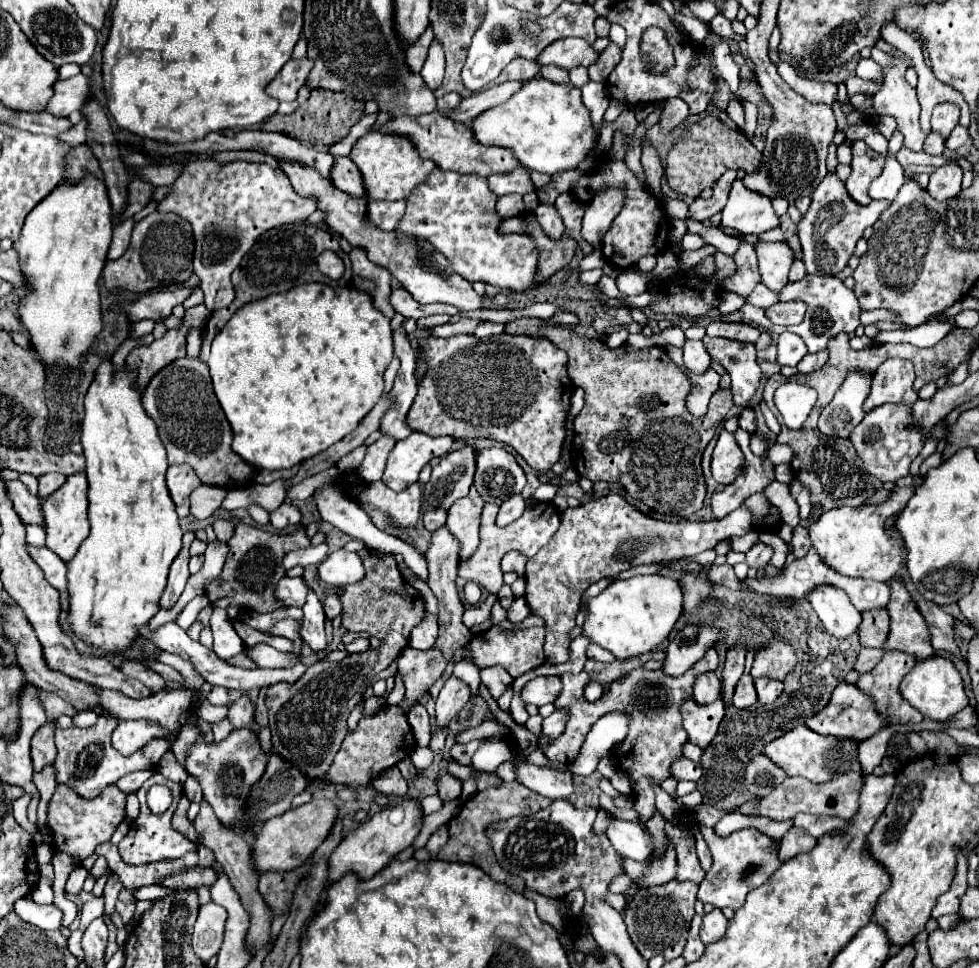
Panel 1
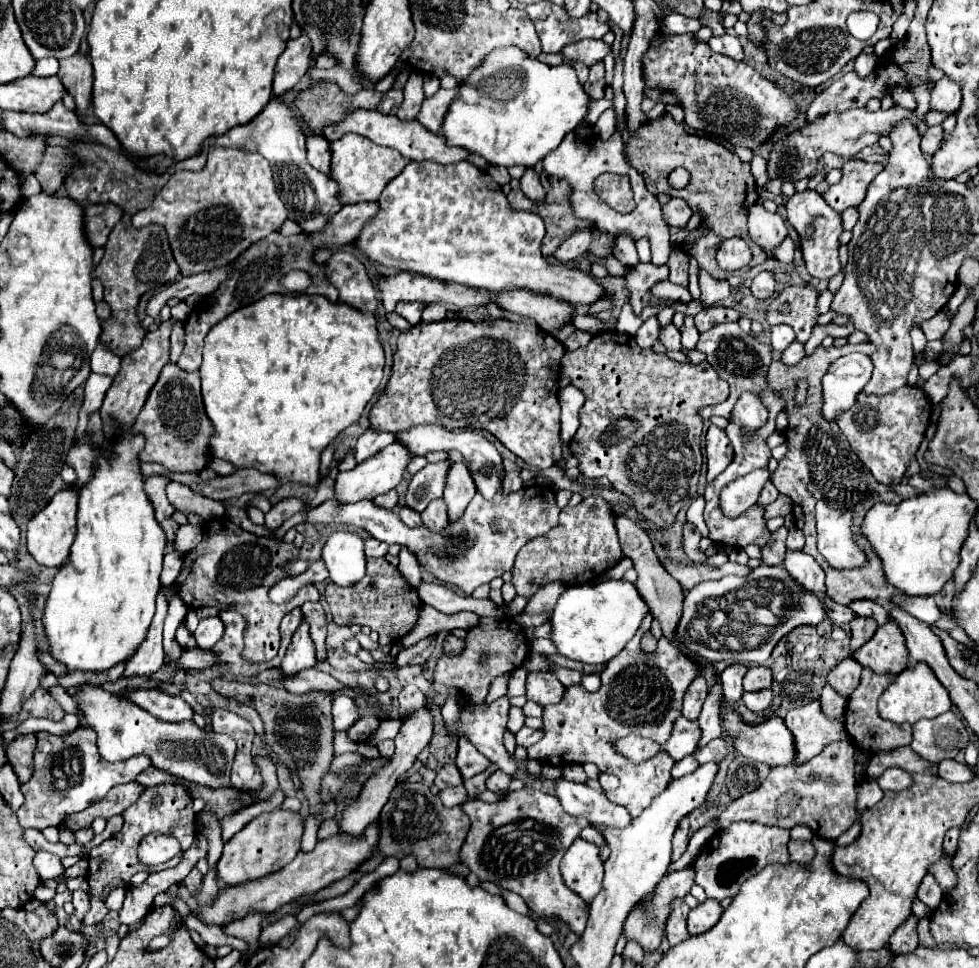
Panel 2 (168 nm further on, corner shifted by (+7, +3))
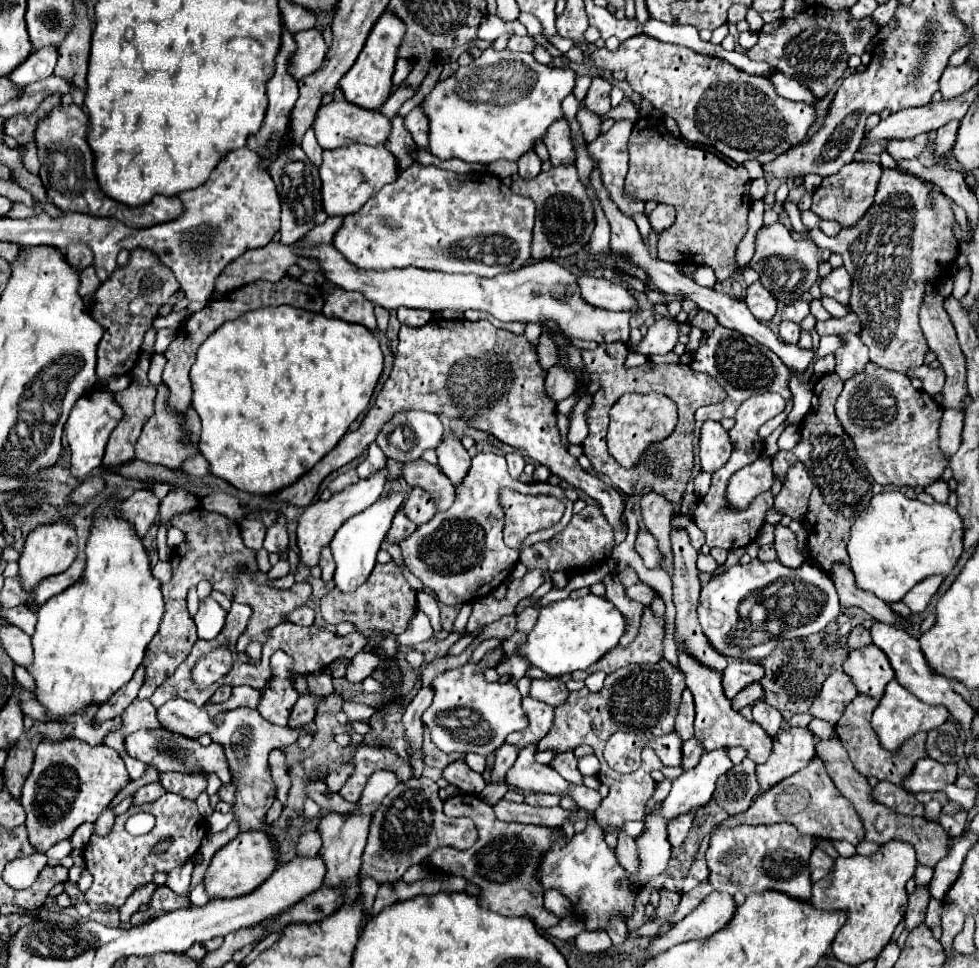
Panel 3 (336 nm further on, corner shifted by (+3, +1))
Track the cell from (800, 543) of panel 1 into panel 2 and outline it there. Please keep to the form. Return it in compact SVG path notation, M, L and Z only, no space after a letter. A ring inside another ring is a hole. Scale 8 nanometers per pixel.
M781 526L777 532L773 532L773 538L769 546L763 548L763 564L767 566L781 566L787 552L787 528Z

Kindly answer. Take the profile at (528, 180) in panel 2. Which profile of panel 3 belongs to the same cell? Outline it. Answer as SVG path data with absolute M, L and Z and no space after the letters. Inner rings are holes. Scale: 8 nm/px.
M525 152L519 160L517 160L517 166L519 166L519 176L521 178L533 178L541 172L541 158L535 154L535 152Z

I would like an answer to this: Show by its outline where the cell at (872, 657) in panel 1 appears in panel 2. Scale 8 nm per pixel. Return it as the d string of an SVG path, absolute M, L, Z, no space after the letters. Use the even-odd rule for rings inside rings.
M849 656L849 658L845 658L843 662L839 662L839 664L829 672L827 682L829 682L837 692L841 692L843 696L849 696L849 694L855 690L857 682L859 682L861 670L863 670L863 666L861 666L853 656Z

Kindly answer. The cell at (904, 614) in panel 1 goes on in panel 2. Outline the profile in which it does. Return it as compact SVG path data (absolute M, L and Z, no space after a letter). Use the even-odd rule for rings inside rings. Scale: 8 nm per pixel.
M895 620L879 626L875 636L861 646L861 650L853 652L853 656L867 668L877 672L899 674L909 664L909 650L905 646L905 636L901 636L901 628Z

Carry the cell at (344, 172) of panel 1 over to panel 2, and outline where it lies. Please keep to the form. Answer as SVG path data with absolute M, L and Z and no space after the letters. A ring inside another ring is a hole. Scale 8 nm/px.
M313 134L307 138L307 158L319 172L331 174L331 144L325 136Z

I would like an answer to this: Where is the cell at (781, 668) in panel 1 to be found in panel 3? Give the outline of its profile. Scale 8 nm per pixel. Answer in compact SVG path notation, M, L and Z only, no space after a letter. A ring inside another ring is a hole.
M749 684L749 688L741 690L741 692L731 700L731 702L733 702L733 710L737 710L737 712L739 712L741 708L745 708L745 706L749 706L749 704L757 702L761 694L763 694L761 684Z

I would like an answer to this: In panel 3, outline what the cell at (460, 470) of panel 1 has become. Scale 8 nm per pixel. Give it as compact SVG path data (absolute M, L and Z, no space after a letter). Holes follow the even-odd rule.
M413 488L403 506L403 512L411 522L425 524L437 514L437 504L427 492L421 492L421 488Z

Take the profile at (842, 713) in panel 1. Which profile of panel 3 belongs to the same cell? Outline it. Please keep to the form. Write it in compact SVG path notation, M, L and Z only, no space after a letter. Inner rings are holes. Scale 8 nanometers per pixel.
M787 726L773 738L773 750L765 764L757 766L759 792L767 792L779 780L805 768L815 756L815 736L807 728Z

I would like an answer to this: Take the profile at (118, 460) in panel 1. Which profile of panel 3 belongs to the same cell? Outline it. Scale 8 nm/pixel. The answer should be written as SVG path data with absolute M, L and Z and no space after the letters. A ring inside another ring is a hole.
M101 508L97 512L91 536L87 540L87 568L81 584L73 584L65 592L53 596L39 606L37 628L31 636L35 660L27 666L27 672L35 680L35 698L45 708L49 720L67 722L69 716L81 714L89 706L101 706L115 694L125 682L131 680L139 668L147 644L159 630L165 614L165 602L161 596L161 584L153 578L149 558L141 538L135 536L133 526L115 518L113 508Z

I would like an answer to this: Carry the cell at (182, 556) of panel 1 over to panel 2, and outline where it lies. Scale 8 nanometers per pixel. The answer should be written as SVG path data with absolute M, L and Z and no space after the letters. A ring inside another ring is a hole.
M163 590L157 594L157 612L153 616L153 622L149 626L145 642L139 646L139 650L133 654L133 658L127 662L127 668L123 676L151 676L157 672L165 660L163 652L163 620L167 616L167 600Z

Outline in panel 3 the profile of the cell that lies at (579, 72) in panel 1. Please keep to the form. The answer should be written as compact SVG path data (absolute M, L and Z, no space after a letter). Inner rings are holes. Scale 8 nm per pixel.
M577 76L575 88L573 88L573 96L575 96L579 102L583 102L589 86L591 86L591 76Z

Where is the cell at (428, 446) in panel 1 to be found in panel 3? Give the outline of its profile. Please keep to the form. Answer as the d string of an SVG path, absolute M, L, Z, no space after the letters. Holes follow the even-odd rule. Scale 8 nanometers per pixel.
M383 468L381 472L375 472L369 480L359 480L357 484L345 488L343 492L333 494L327 502L319 500L319 502L307 506L305 512L303 512L301 518L299 518L299 524L297 524L299 566L307 566L307 568L317 566L317 562L319 562L319 554L321 554L321 548L327 546L327 544L331 542L331 538L335 536L335 532L341 528L341 524L343 524L349 516L355 516L357 512L363 512L367 506L371 506L371 504L383 494L383 484L385 484L387 478L389 478L389 474L387 474L387 470Z

